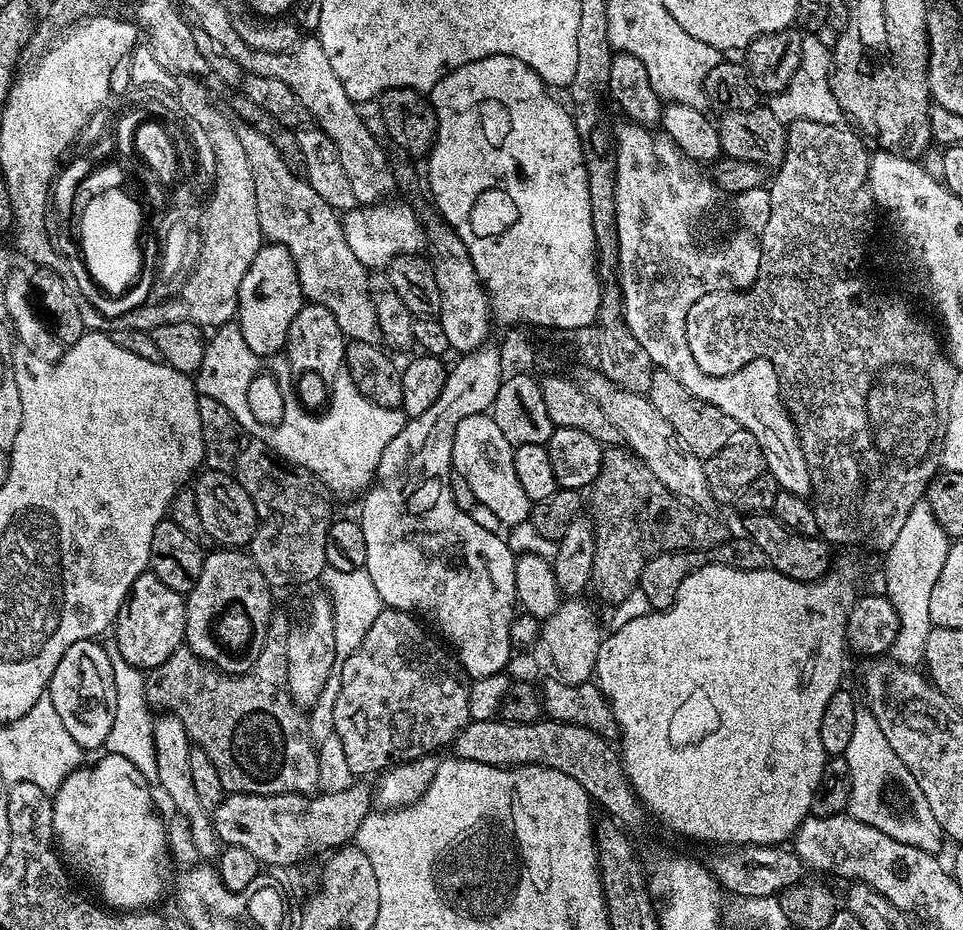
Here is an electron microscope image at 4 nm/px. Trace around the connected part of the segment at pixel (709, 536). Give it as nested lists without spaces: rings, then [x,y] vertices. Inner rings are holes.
[[[608,446],[604,448],[602,466],[598,470],[598,478],[590,489],[592,495],[592,512],[590,519],[592,528],[596,532],[596,545],[594,546],[594,566],[592,567],[591,587],[608,603],[615,606],[627,599],[640,582],[640,575],[655,556],[667,552],[699,552],[713,548],[723,540],[729,539],[730,531],[724,524],[716,520],[707,520],[699,507],[680,500],[636,456],[632,455],[624,446]]]

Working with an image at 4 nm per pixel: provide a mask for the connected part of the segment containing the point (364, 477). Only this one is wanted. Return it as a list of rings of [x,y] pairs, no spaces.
[[[343,370],[330,382],[330,399],[322,413],[324,416],[316,416],[320,414],[313,414],[298,399],[285,399],[278,417],[280,425],[266,436],[269,449],[280,459],[287,460],[289,464],[300,464],[306,470],[310,470],[328,487],[333,497],[352,496],[355,492],[363,493],[375,477],[376,467],[382,458],[382,450],[390,446],[390,438],[394,438],[394,434],[398,434],[398,430],[402,430],[406,423],[404,412],[374,406],[374,402],[370,402],[362,394],[362,390],[354,386],[354,378],[350,378],[348,371]]]

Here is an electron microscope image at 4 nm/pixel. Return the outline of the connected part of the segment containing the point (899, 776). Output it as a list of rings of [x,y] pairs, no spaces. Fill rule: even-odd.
[[[857,707],[855,712],[853,737],[843,754],[844,760],[850,769],[851,792],[848,803],[847,815],[857,818],[868,826],[874,826],[882,833],[888,834],[895,841],[903,842],[908,846],[914,846],[927,853],[937,855],[944,843],[944,835],[941,827],[938,826],[937,819],[934,818],[930,810],[929,803],[920,792],[916,779],[902,765],[902,760],[898,758],[894,750],[890,747],[890,742],[882,734],[881,727],[878,726],[877,719],[874,718],[867,707]],[[891,781],[898,782],[908,792],[912,798],[912,810],[906,814],[896,814],[885,802],[884,792],[886,786]]]

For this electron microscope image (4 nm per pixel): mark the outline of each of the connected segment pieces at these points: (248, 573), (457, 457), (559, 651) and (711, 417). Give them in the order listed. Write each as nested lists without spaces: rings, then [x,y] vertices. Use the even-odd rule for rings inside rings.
[[[212,550],[204,557],[202,575],[198,586],[187,593],[184,606],[184,638],[186,647],[200,660],[219,668],[222,672],[239,674],[249,672],[258,658],[268,633],[268,623],[274,611],[272,605],[273,589],[269,588],[262,570],[252,561],[251,555],[244,550]]]
[[[491,415],[471,416],[458,422],[458,430],[454,430],[452,467],[466,478],[470,490],[474,490],[477,505],[497,516],[505,526],[529,519],[533,501],[528,499],[526,490],[522,490],[518,474],[514,474],[514,446],[506,442],[502,430],[498,430],[498,422],[494,422]]]
[[[569,597],[541,623],[539,638],[531,648],[515,653],[508,662],[507,675],[512,680],[533,681],[534,664],[546,671],[545,675],[564,684],[587,683],[595,673],[602,631],[590,603],[583,597]],[[522,652],[522,653],[520,653]]]
[[[656,368],[654,371],[647,397],[654,406],[654,410],[658,410],[658,414],[662,414],[662,418],[666,418],[666,422],[670,422],[683,451],[695,456],[701,458],[716,456],[738,429],[734,418],[730,418],[730,414],[722,414],[722,410],[718,410],[718,406],[714,406],[702,398],[694,398],[694,394],[690,394],[690,390],[686,390],[686,386],[682,386],[682,382],[678,382],[678,378],[674,378],[674,374],[661,368]]]

